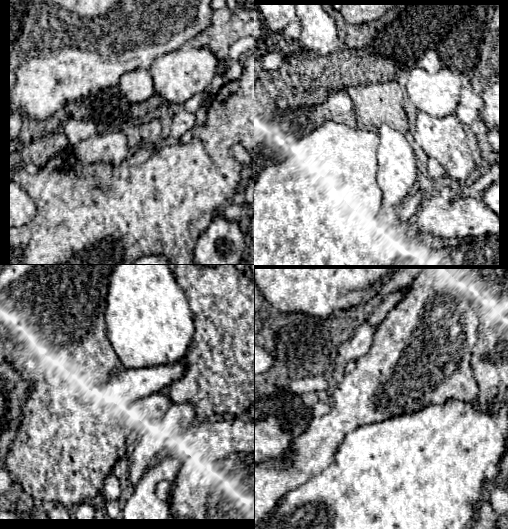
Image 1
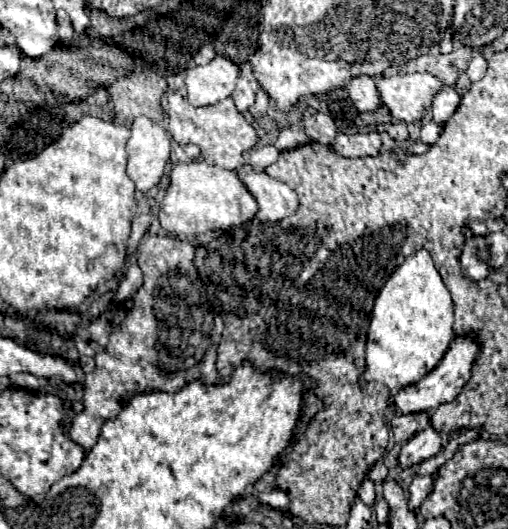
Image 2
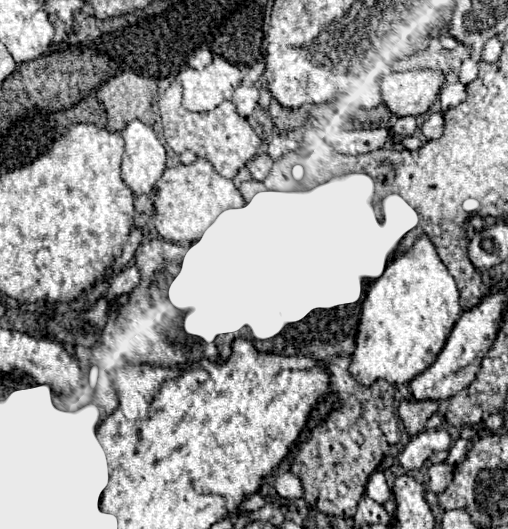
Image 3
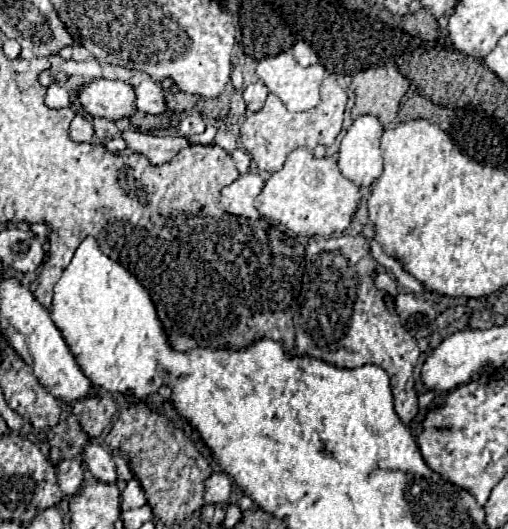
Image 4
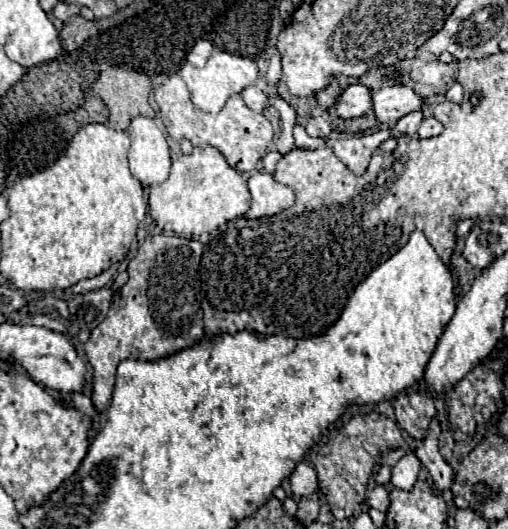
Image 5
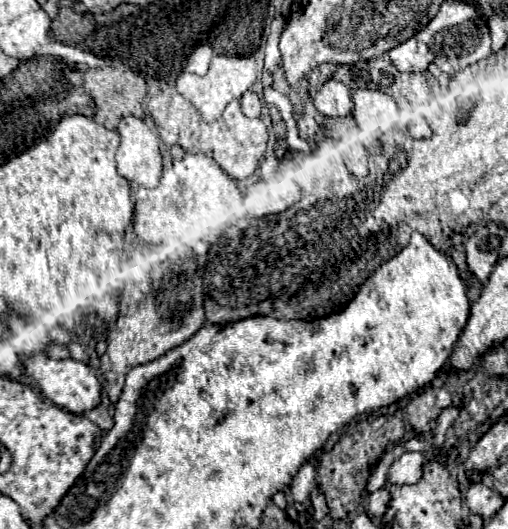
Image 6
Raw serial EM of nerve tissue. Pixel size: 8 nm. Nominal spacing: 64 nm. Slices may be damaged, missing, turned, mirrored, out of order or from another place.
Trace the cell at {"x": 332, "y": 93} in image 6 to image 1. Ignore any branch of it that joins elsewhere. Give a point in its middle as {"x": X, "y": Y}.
{"x": 139, "y": 86}

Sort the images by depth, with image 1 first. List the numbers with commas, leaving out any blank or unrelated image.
1, 2, 3, 4, 5, 6

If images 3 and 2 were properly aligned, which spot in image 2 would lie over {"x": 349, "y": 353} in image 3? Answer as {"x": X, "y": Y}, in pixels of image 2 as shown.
{"x": 351, "y": 360}

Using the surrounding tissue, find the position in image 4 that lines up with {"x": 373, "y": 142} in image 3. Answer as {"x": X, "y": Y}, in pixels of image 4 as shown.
{"x": 138, "y": 147}

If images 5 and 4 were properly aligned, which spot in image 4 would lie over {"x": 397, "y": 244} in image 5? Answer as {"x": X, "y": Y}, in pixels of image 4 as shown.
{"x": 111, "y": 247}

